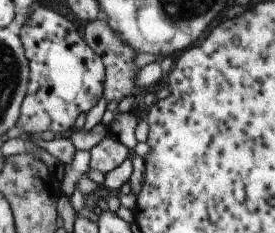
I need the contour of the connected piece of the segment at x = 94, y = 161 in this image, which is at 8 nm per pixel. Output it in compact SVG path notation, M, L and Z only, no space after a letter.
M108 133L89 149L88 168L103 175L107 174L129 156L127 149L116 137Z

